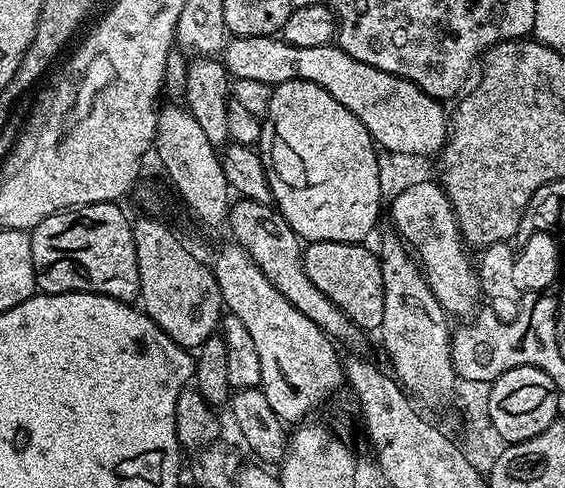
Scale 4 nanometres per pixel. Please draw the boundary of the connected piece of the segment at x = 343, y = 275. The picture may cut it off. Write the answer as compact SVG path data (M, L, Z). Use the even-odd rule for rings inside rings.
M315 241L304 244L301 260L311 285L315 285L323 297L343 309L343 313L362 332L373 333L378 330L384 309L383 276L378 256L372 250L369 252L361 243Z

